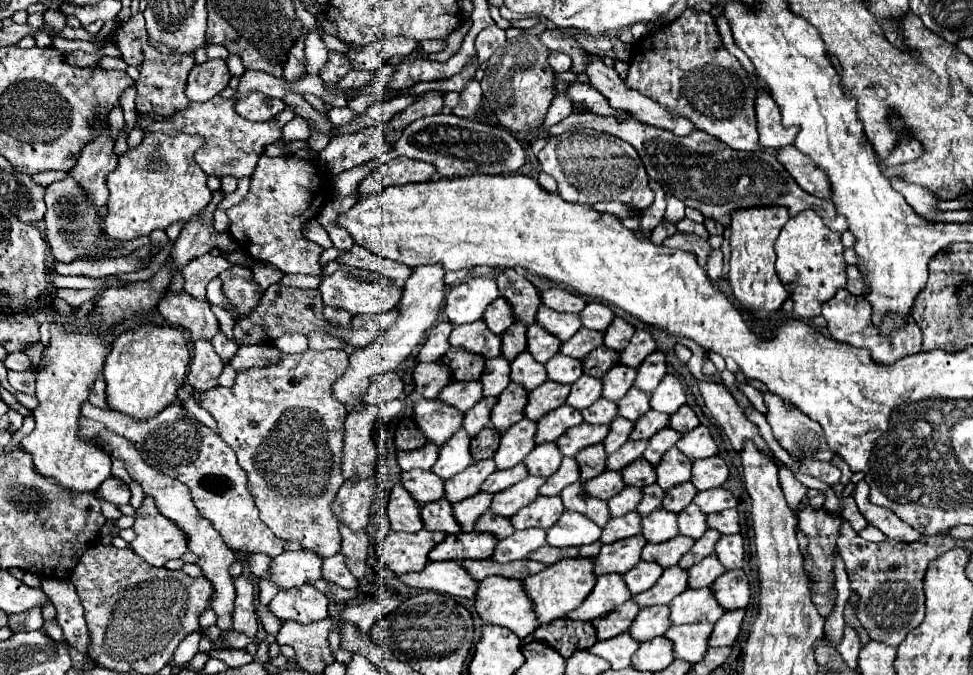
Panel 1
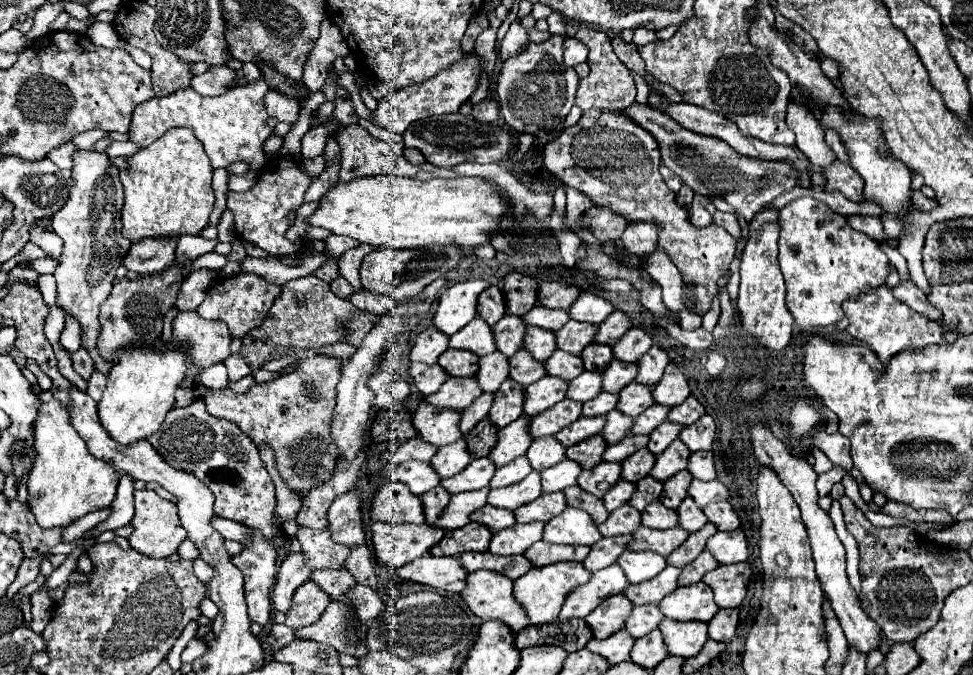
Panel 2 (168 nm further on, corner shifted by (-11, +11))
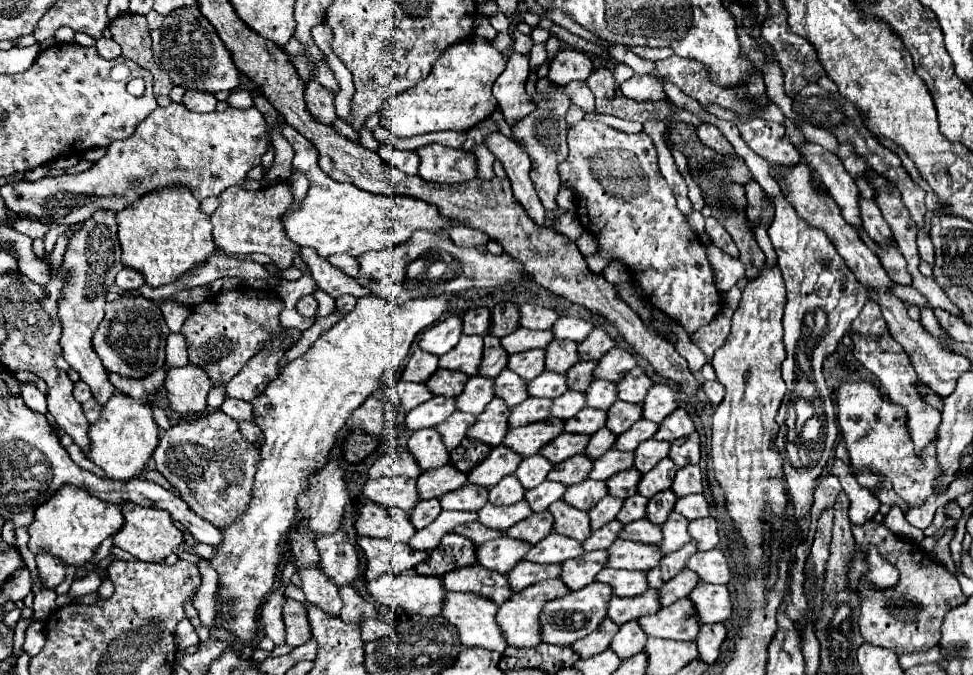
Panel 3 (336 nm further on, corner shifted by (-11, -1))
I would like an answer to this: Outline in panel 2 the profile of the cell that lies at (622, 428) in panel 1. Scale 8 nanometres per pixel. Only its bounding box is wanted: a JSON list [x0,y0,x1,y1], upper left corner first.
[601,409,633,445]

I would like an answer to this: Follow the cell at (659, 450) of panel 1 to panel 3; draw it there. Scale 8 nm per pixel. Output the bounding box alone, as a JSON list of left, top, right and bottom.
[635,439,669,473]

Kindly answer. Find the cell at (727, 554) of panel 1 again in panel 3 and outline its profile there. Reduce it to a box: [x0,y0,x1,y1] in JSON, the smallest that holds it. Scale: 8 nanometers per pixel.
[687,549,733,585]

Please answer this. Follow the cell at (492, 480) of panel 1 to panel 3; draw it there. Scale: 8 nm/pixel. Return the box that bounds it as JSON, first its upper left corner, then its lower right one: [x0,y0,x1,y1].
[489,475,525,505]

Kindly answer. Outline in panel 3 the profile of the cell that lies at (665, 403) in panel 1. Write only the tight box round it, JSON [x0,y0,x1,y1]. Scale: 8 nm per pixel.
[643,383,679,423]

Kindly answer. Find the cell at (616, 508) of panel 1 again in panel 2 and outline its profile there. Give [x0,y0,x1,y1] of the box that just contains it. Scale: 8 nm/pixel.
[603,479,635,511]

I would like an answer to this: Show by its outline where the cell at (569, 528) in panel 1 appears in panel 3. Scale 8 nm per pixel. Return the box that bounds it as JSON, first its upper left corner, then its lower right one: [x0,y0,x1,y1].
[525,531,585,563]

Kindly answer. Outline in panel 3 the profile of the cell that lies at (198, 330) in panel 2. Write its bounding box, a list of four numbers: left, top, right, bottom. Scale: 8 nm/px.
[165,363,211,417]

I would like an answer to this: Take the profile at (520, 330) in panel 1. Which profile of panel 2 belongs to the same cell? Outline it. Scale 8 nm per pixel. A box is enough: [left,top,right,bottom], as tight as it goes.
[491,315,525,357]

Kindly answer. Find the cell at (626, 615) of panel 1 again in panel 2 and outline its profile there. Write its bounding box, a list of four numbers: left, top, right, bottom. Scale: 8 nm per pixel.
[585,593,633,639]

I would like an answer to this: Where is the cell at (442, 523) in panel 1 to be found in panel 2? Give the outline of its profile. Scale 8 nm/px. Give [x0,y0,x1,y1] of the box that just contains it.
[421,485,451,523]

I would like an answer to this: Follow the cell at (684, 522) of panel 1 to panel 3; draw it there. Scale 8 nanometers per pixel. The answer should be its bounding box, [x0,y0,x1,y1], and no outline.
[661,511,691,555]

